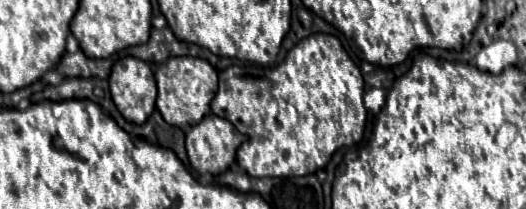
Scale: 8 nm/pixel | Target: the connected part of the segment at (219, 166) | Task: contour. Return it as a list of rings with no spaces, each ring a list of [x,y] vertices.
[[[217,115],[203,117],[187,135],[187,155],[195,173],[223,173],[233,161],[237,147],[245,141],[239,131]]]

